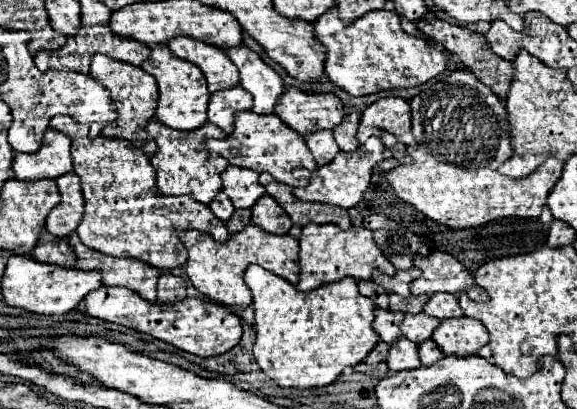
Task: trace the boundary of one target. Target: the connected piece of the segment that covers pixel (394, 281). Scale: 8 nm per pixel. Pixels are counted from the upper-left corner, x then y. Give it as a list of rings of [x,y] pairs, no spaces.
[[[410,268],[410,270],[398,270],[394,276],[388,276],[388,274],[382,274],[380,270],[376,270],[372,274],[372,280],[386,288],[388,292],[394,292],[394,294],[400,294],[400,296],[408,296],[410,294],[410,282],[420,278],[420,270],[418,268]]]

